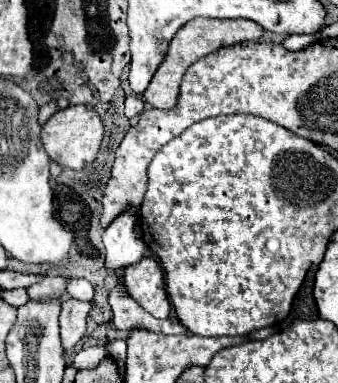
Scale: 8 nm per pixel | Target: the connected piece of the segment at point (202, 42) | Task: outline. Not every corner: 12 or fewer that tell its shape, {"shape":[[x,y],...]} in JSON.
{"shape":[[193,18],[169,42],[143,100],[173,108],[183,74],[221,46],[259,40],[249,20]]}

